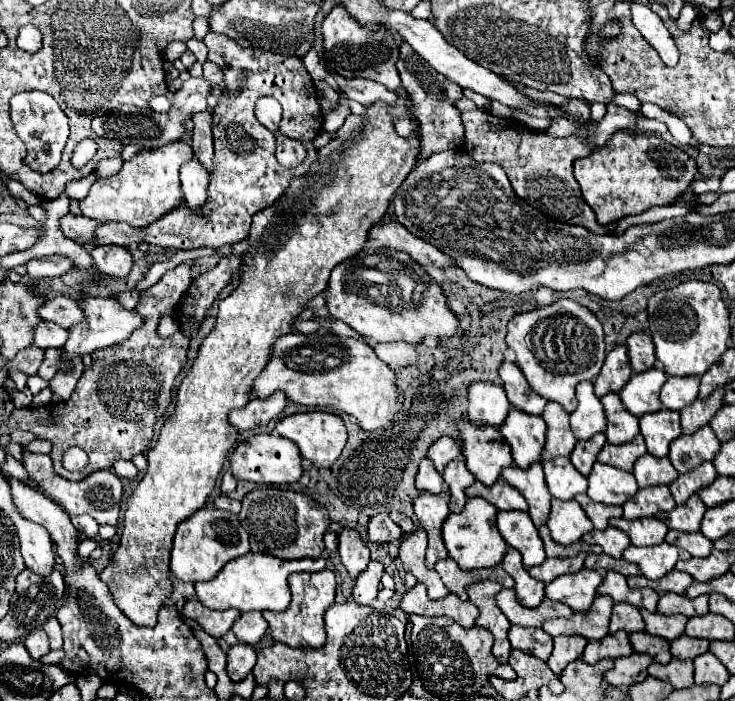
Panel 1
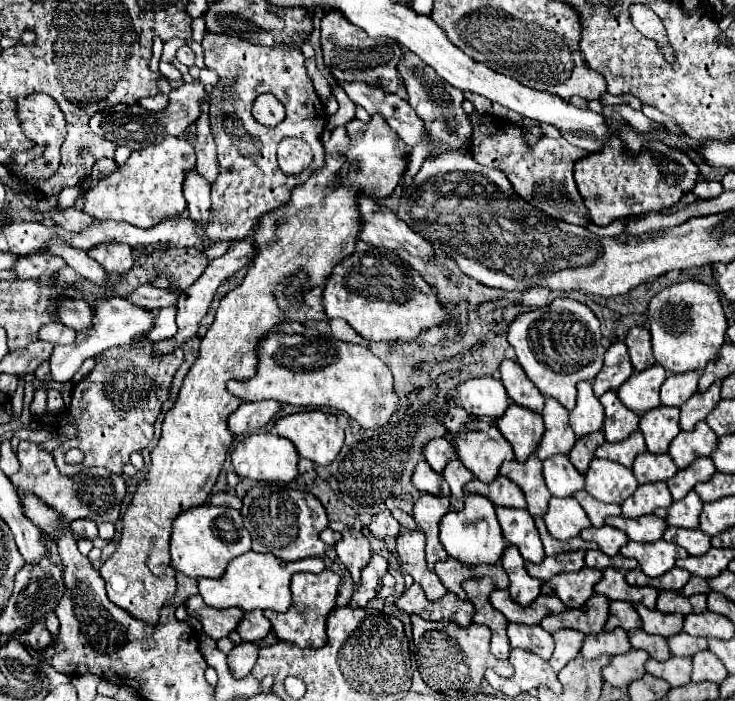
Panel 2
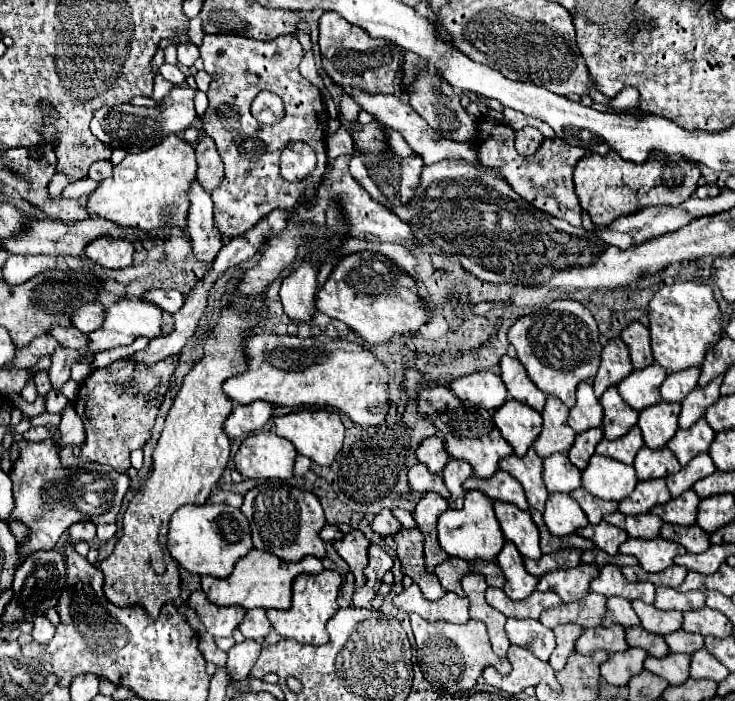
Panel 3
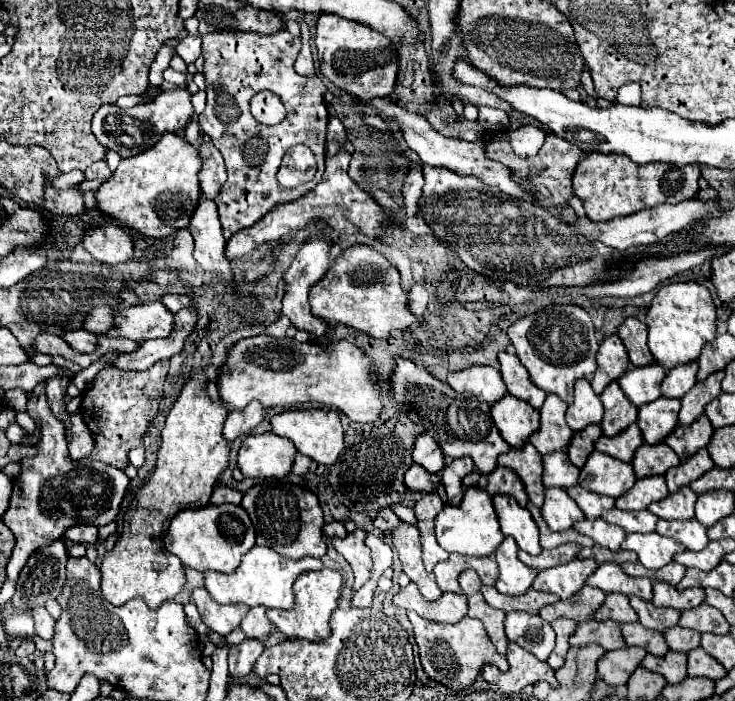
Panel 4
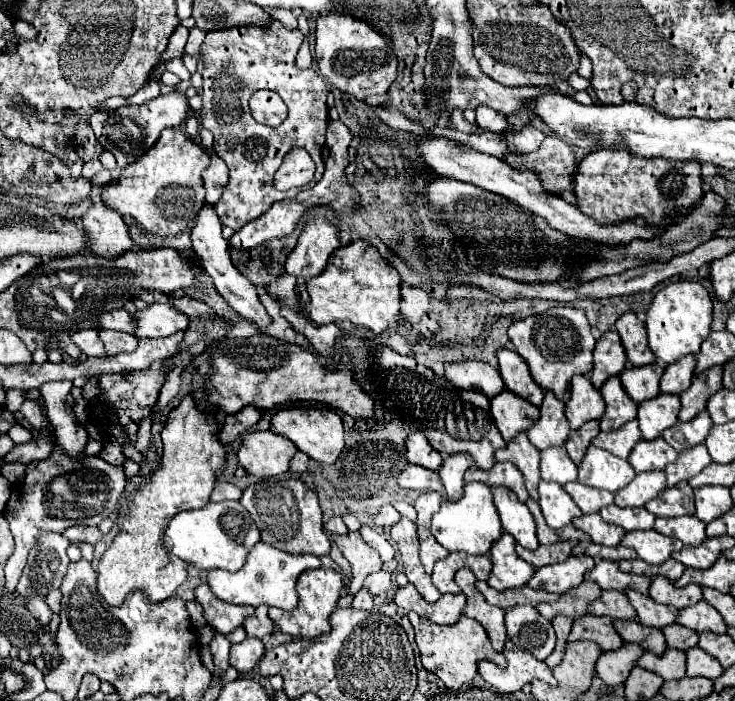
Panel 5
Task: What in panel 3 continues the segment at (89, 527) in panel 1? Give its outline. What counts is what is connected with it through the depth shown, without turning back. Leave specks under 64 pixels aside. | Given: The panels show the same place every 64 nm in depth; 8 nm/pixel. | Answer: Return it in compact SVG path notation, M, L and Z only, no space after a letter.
M76 522L74 526L70 526L68 534L72 542L80 542L80 540L92 542L96 538L96 526L92 522Z

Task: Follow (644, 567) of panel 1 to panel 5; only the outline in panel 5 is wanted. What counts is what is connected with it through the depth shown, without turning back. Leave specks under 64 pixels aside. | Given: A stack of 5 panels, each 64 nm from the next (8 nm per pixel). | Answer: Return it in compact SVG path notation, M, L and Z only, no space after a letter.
M656 530L626 532L622 546L634 548L638 552L638 558L642 558L646 564L652 564L652 566L660 566L662 562L666 562L670 558L672 552L684 548L682 542L678 542L674 538L666 538L666 536L658 534Z

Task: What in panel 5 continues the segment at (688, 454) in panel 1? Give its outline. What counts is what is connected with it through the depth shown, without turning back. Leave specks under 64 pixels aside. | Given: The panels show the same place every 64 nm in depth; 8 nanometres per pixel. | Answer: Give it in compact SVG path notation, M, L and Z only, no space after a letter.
M702 410L696 418L692 418L690 422L676 422L672 428L668 428L662 438L676 450L676 452L682 452L682 450L688 450L688 448L694 448L698 444L702 444L708 436L712 428L712 420L710 416L706 414L706 410Z

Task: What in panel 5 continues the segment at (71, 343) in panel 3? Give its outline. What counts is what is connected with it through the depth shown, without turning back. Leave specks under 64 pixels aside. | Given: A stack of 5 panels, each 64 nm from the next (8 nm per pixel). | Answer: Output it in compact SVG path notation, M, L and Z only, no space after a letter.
M78 330L78 332L72 334L70 338L72 338L72 342L74 342L86 356L104 358L104 346L102 346L96 330Z

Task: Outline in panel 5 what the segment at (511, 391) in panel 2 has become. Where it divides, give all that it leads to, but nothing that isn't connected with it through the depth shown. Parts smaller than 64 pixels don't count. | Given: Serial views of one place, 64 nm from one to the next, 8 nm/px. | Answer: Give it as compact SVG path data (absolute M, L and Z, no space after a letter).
M500 350L498 362L506 390L514 392L516 396L528 400L534 406L540 406L544 390L536 382L532 382L530 370L526 370L526 362L522 362L522 358L518 358L518 354L514 354L512 350Z

